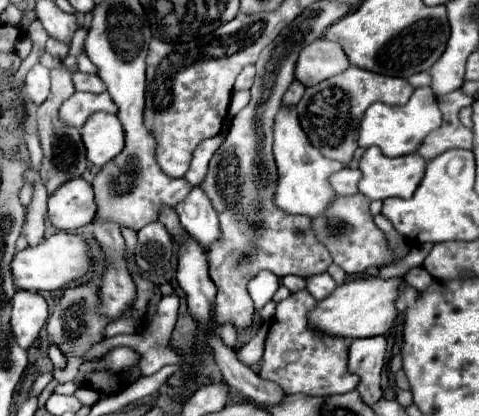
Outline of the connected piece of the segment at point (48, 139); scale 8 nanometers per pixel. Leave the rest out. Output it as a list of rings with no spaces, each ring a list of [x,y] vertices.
[[[64,66],[50,70],[50,80],[52,80],[52,88],[50,88],[50,96],[42,102],[42,106],[36,108],[34,112],[34,120],[38,126],[38,134],[40,134],[40,144],[42,144],[42,168],[40,168],[40,176],[44,180],[44,186],[48,190],[48,194],[52,194],[56,188],[60,188],[64,182],[74,180],[76,174],[82,176],[88,170],[88,160],[86,160],[86,148],[82,144],[82,136],[78,128],[68,128],[68,124],[62,124],[60,116],[58,116],[58,108],[62,104],[62,100],[70,98],[76,90],[72,84],[72,72],[66,70]]]

